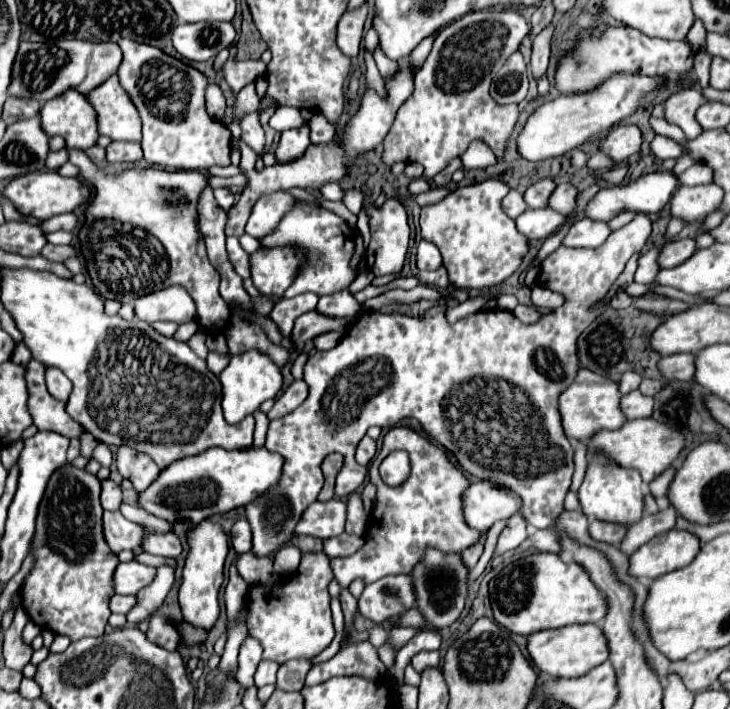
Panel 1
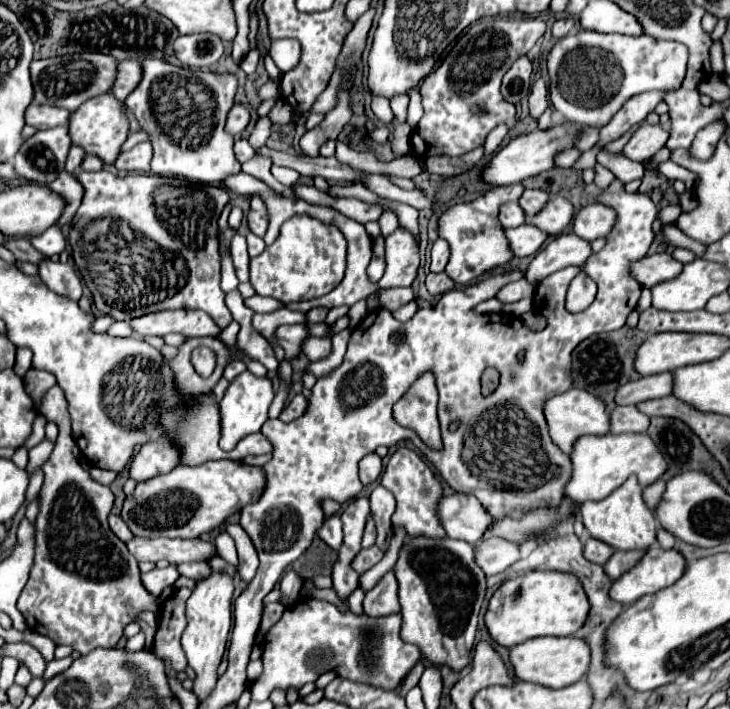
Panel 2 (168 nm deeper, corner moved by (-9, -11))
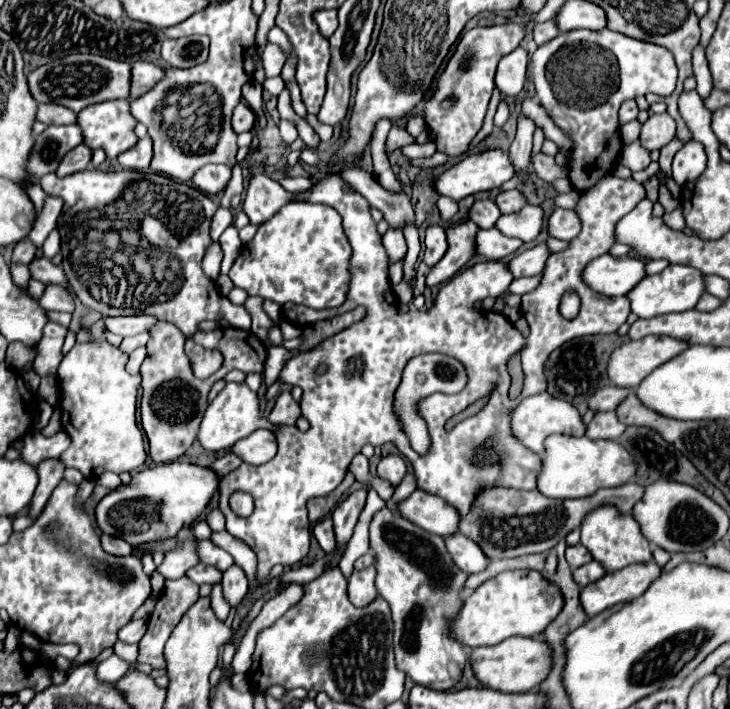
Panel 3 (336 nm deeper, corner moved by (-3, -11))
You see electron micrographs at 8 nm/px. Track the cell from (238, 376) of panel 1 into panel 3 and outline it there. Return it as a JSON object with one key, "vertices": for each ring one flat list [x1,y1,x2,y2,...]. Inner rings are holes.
{"vertices":[[226,383,226,387,216,395,216,399,208,405,208,409,204,413,198,441,208,451,230,449,236,441,248,437,254,429,260,429,260,427,270,429,272,425,264,417,260,417,258,393,254,393,246,383]]}

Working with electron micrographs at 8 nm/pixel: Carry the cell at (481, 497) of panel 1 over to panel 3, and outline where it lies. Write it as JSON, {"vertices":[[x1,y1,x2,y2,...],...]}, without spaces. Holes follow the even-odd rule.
{"vertices":[[416,489,406,501,400,503,400,513,414,525,440,537,450,537,460,531,458,509,422,489]]}

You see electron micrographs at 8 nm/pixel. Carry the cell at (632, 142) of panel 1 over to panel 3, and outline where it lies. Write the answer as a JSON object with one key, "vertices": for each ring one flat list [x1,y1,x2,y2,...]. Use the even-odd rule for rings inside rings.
{"vertices":[[650,115,648,121,642,125,640,131,640,143,648,151,652,149,662,149,666,143,670,143,676,135,676,123,670,115]]}

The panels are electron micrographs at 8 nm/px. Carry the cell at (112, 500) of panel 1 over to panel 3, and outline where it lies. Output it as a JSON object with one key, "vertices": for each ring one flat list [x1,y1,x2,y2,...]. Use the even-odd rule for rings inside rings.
{"vertices":[[102,533,102,547,104,547,104,551,108,551,112,555,130,555,132,553,132,545,130,543,126,543,124,539,106,535,106,533]]}

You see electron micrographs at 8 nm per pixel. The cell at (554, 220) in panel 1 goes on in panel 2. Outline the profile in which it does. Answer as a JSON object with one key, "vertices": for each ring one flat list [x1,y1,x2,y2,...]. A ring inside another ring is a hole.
{"vertices":[[520,225,516,229,504,229,504,235,510,243,510,251,514,257,528,257,534,255,542,243,548,239,548,235,536,227,530,225]]}

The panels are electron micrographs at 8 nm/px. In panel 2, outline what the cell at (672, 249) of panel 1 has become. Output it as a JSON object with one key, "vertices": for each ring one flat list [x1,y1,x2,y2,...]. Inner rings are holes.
{"vertices":[[650,253,638,263,630,265,630,275,638,279,642,287,654,287,666,279,674,279,682,271,682,263,672,259,670,253]]}

